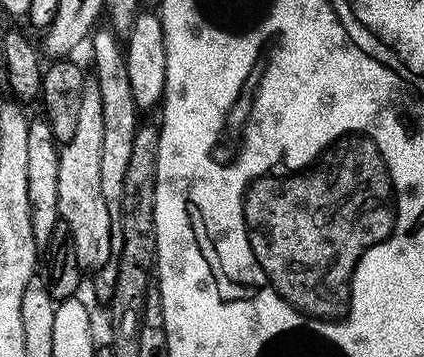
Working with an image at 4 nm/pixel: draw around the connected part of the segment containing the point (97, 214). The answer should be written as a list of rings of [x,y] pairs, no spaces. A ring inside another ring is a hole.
[[[94,77],[85,81],[85,89],[81,93],[81,109],[77,113],[77,129],[70,141],[62,144],[59,152],[59,218],[69,225],[73,233],[73,245],[77,249],[77,261],[84,272],[94,273],[113,259],[111,242],[111,224],[109,209],[105,209],[105,197],[101,193],[101,140],[105,130],[105,117],[101,113],[101,89],[97,87]]]

